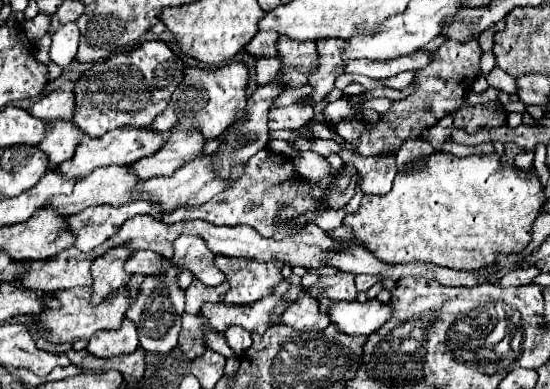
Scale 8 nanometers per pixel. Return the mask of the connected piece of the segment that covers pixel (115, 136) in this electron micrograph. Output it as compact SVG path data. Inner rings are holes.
M123 127L123 129L115 129L105 133L103 137L91 139L91 137L83 137L81 143L77 145L77 151L73 155L73 159L55 165L55 171L65 175L67 179L79 179L89 175L93 169L97 167L107 167L107 165L129 165L135 163L137 159L143 159L145 155L153 155L163 143L165 143L167 135L157 135L149 129L135 129L135 127Z

